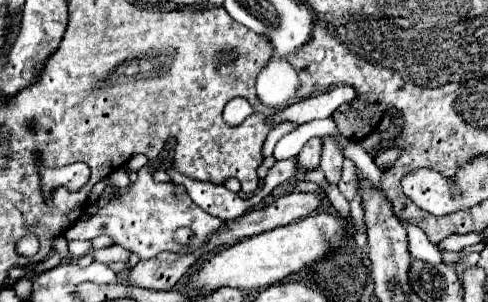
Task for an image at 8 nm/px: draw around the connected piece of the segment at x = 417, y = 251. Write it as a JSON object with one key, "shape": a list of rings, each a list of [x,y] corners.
{"shape":[[[401,222],[401,224],[403,224],[403,228],[407,230],[407,240],[409,240],[409,254],[411,254],[411,258],[423,260],[423,262],[427,262],[427,264],[439,264],[439,262],[441,262],[439,248],[437,248],[433,242],[429,242],[427,234],[425,234],[419,226],[415,226],[415,224],[411,224],[411,222]]]}

